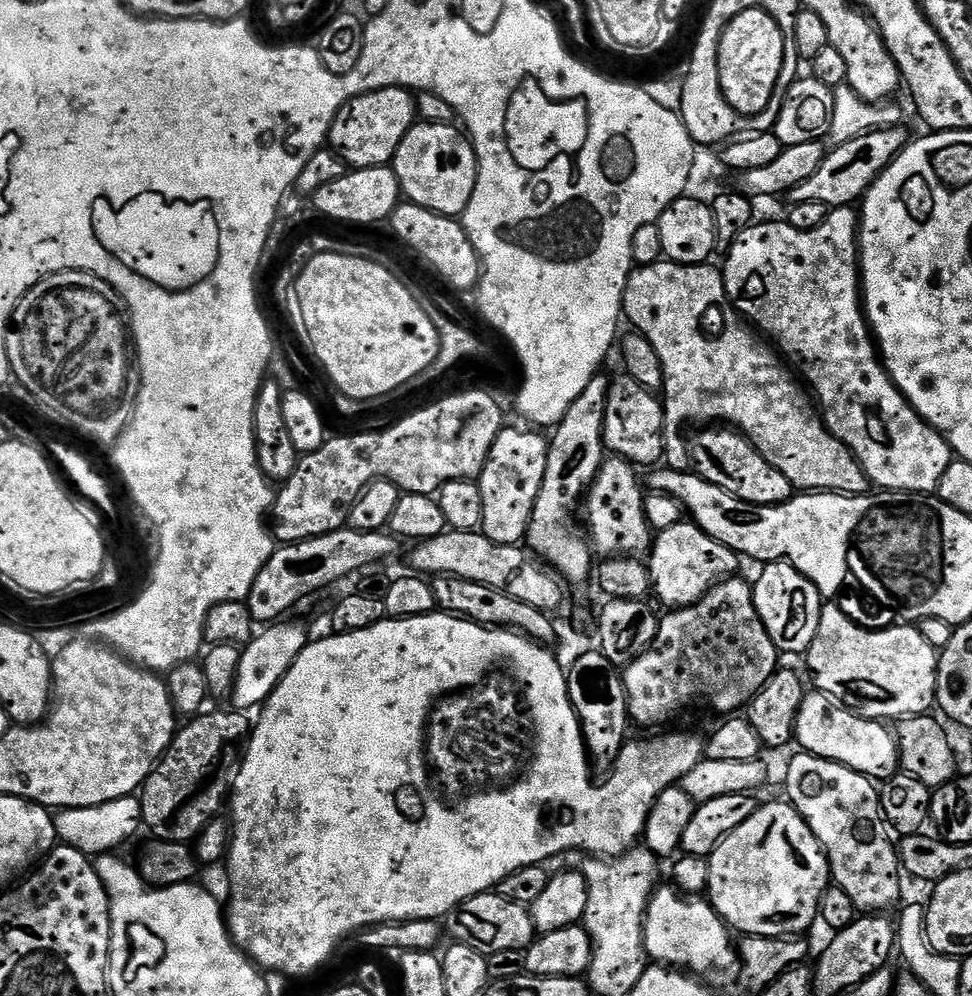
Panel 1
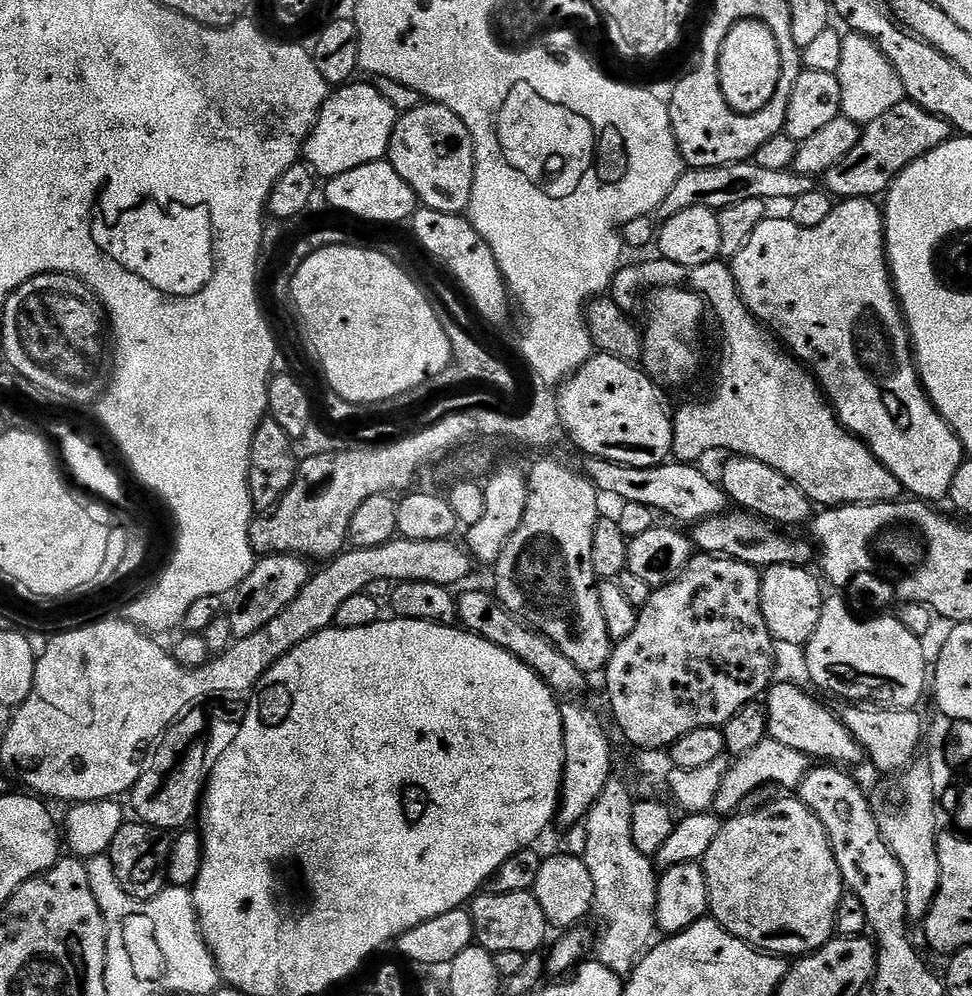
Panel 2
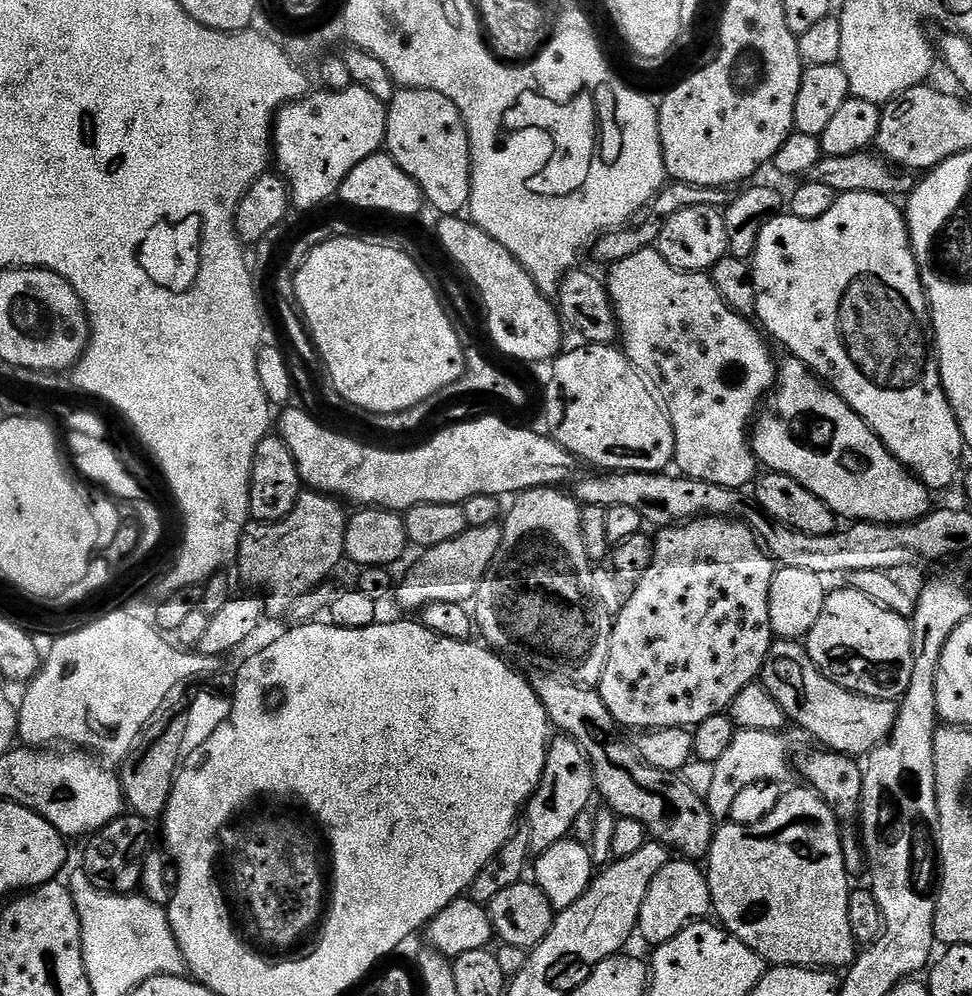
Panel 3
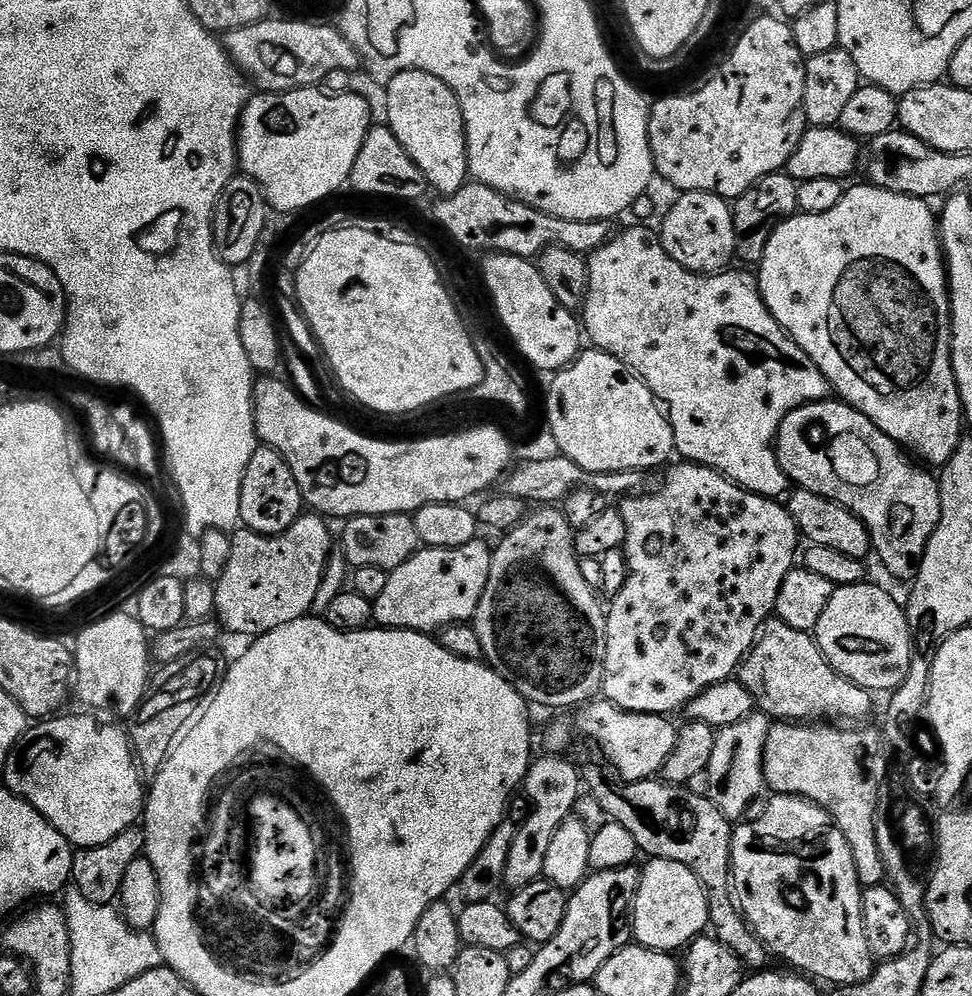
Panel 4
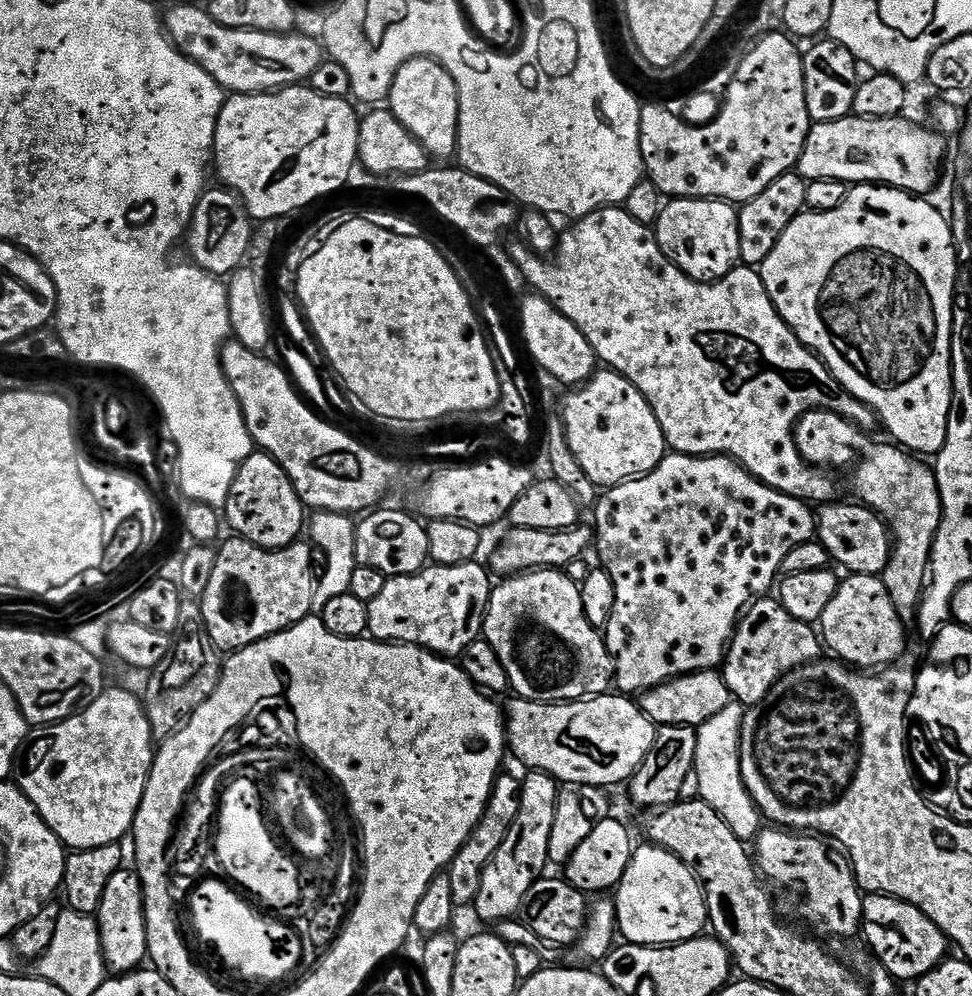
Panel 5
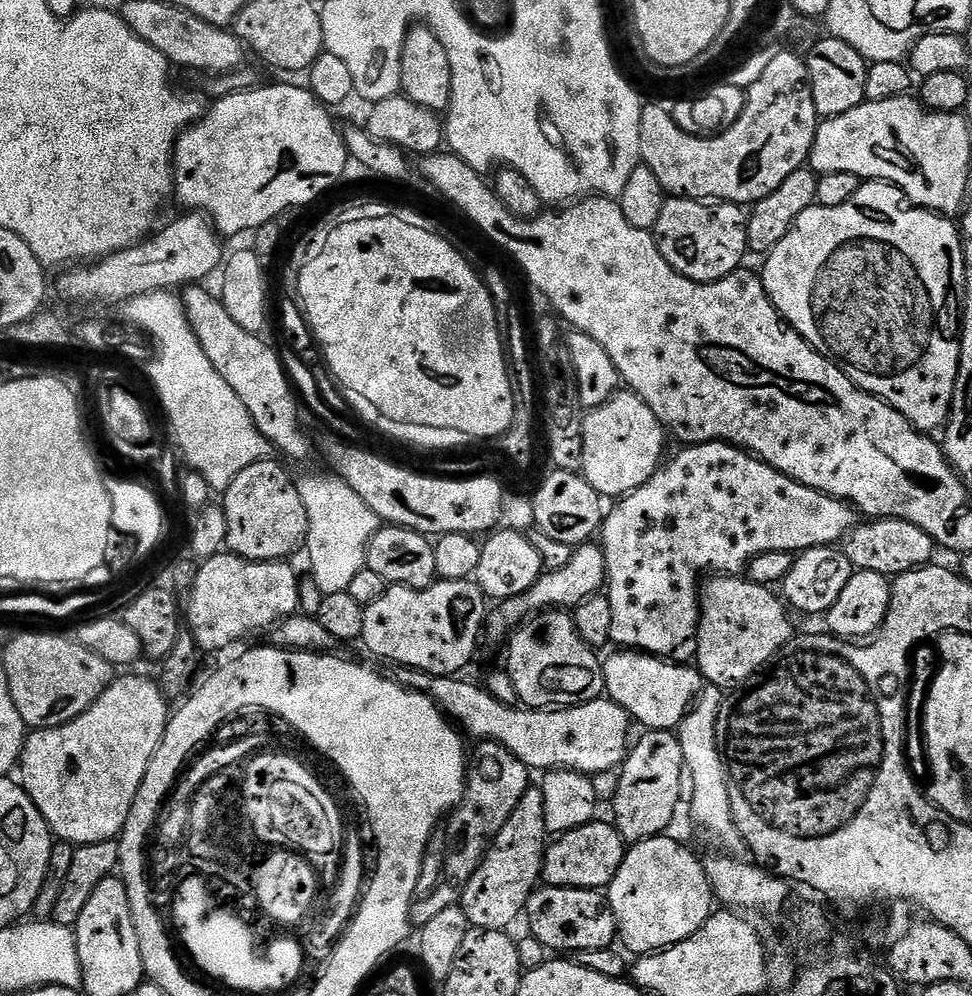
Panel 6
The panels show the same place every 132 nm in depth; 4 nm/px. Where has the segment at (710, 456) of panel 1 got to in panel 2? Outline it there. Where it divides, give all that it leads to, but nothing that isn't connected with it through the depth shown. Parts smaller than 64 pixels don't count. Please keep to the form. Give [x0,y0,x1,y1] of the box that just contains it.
[718,456,814,526]

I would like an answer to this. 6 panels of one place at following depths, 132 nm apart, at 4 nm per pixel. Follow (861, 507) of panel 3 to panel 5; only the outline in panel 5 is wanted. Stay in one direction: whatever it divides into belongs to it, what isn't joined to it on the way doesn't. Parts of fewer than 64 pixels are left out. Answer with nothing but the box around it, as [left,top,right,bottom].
[796,410,942,622]

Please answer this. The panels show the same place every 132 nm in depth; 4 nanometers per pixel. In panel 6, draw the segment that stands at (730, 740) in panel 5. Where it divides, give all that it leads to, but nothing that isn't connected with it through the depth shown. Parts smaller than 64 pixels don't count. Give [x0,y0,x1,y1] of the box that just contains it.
[678,686,749,858]

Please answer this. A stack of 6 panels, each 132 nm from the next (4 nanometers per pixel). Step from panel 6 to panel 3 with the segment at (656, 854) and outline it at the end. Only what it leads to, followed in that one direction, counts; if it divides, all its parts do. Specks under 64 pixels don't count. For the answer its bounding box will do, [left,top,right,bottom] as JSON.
[638,858,713,946]

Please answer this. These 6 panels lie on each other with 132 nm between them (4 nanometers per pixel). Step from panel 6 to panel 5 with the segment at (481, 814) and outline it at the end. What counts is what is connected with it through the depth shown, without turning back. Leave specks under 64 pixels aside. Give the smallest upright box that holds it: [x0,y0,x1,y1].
[446,774,521,906]

